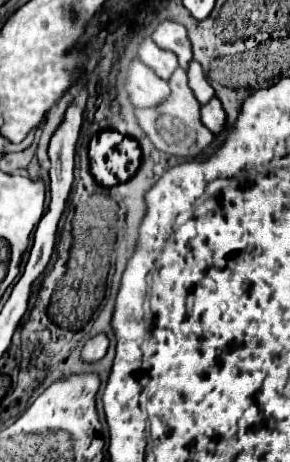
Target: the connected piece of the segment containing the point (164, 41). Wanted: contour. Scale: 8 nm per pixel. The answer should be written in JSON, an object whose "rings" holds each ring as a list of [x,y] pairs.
{"rings":[[[164,21],[156,27],[152,39],[160,49],[172,51],[178,57],[182,69],[188,71],[188,65],[194,61],[194,57],[192,57],[192,43],[188,39],[186,27],[172,21]]]}

